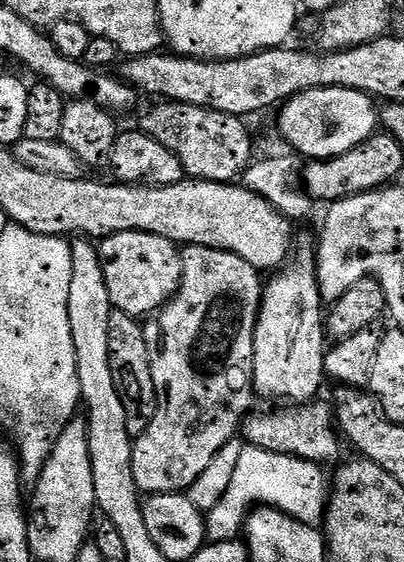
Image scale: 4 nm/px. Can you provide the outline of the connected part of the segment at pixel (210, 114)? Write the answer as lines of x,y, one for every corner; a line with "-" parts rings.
163,100
144,116
141,129
153,140
165,144
165,148
181,160
187,178
234,183
253,162
247,124
244,119
232,114

